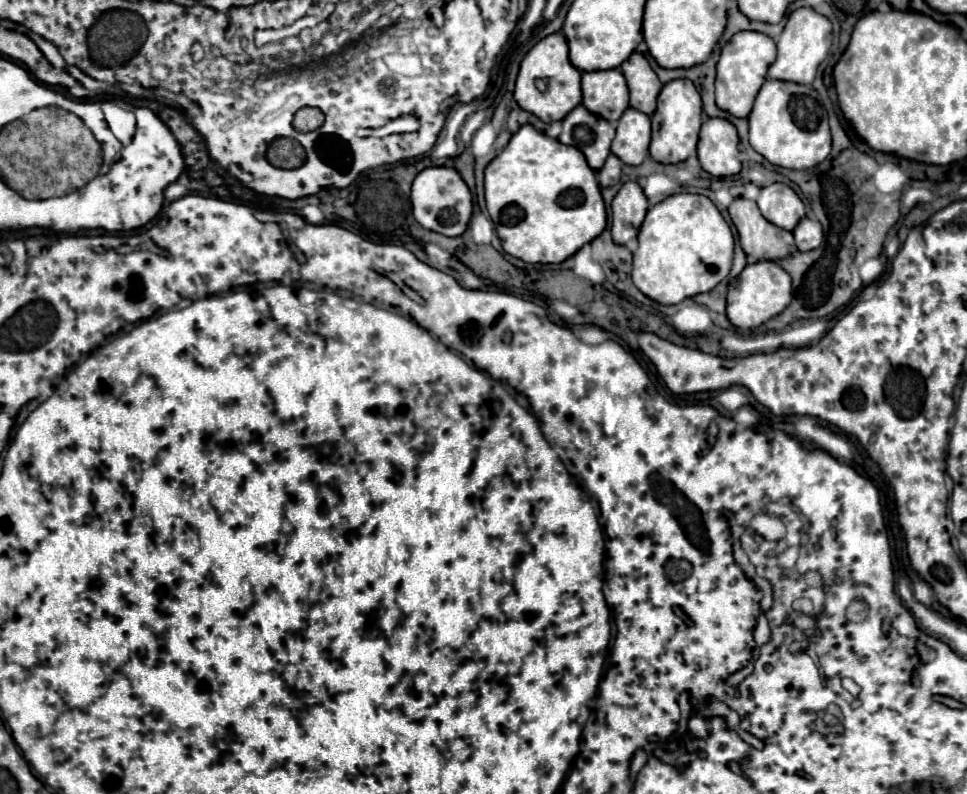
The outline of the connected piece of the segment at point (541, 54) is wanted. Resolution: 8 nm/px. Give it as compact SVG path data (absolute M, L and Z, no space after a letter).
M552 33L546 39L538 41L522 59L518 79L516 79L514 99L524 111L536 115L544 123L562 121L582 101L580 77L582 73L568 59L566 37L562 33Z

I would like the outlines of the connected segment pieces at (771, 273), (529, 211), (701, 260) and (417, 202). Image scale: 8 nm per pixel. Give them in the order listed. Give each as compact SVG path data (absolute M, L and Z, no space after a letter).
M758 261L746 265L744 271L730 283L726 315L730 323L738 329L754 329L766 323L768 319L780 315L792 299L792 281L790 275L776 261Z
M524 125L512 135L506 149L486 167L486 207L496 223L498 237L508 255L526 263L562 263L582 245L596 239L606 227L606 207L600 195L596 173L588 167L586 157L572 145L562 145L532 125Z
M690 193L670 195L662 203L656 203L648 209L648 215L638 235L638 249L634 251L632 281L646 297L654 299L656 303L676 305L698 293L712 291L730 273L732 255L734 255L732 231L724 221L724 217L720 215L720 211L716 209L716 205L708 197L690 195Z
M426 167L420 171L412 183L410 201L412 215L422 227L448 237L462 235L472 217L472 193L460 173L452 167Z

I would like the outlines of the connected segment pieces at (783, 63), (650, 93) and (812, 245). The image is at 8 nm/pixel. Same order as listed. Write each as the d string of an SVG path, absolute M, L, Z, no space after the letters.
M808 7L792 11L788 15L788 23L778 41L778 59L770 65L768 77L780 79L780 81L794 81L800 85L810 85L816 77L818 65L826 59L830 45L832 45L832 25L824 15Z
M632 53L618 69L624 73L628 81L630 107L646 115L652 115L656 109L656 97L662 89L662 83L658 81L646 57L640 53Z
M804 217L796 229L792 231L794 239L796 239L796 247L800 251L812 251L822 243L822 225L818 221L812 221L808 217Z

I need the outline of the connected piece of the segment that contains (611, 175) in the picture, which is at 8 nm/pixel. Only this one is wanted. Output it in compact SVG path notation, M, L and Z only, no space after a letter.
M610 155L608 161L604 163L604 167L598 171L598 181L600 187L612 187L618 185L622 177L622 161L616 155Z

